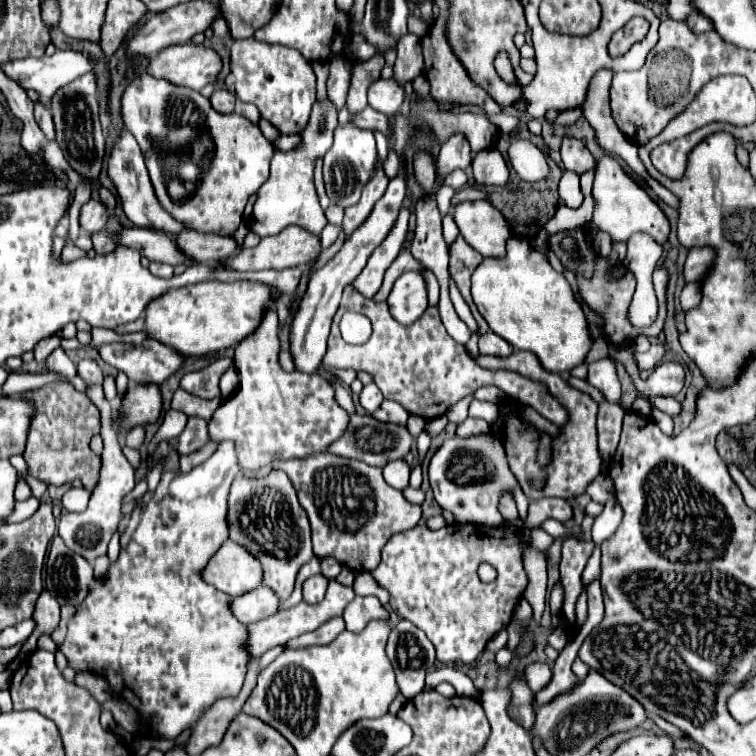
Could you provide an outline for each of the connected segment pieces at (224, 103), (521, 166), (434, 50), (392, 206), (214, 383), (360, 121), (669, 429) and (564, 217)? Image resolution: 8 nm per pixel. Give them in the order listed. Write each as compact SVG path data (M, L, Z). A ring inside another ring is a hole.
M214 90L214 94L210 96L212 108L216 112L222 112L222 114L234 110L234 100L236 100L236 96L232 92L228 92L228 90Z
M516 140L508 148L508 156L516 174L526 182L540 182L550 176L546 152L530 140Z
M438 16L426 34L426 46L422 48L424 50L424 76L430 82L430 96L440 104L476 104L476 106L484 108L488 114L498 114L500 106L496 104L496 100L482 86L472 82L466 68L452 52L452 46L448 42L446 24L448 24L448 20Z
M402 170L398 172L396 178L390 180L384 196L380 198L380 202L376 202L376 206L372 208L372 214L368 216L368 220L364 222L364 226L356 228L352 232L352 236L348 238L348 242L342 246L342 250L318 272L312 274L306 294L300 300L298 312L290 324L290 354L294 360L294 368L298 372L304 374L316 374L322 366L322 358L326 354L326 342L328 342L328 334L330 334L330 322L332 316L338 310L340 304L340 296L346 284L350 284L366 266L370 254L384 242L384 238L390 234L390 230L396 224L398 212L402 208L402 200L406 196L406 184L402 178Z
M220 358L216 362L212 362L210 366L194 372L194 374L184 374L182 382L180 382L180 388L190 392L190 394L196 394L200 398L218 398L220 396L220 388L218 388L218 380L220 376L224 374L224 370L228 370L232 366L232 360L230 358Z
M370 106L368 108L364 108L362 112L358 112L358 114L354 114L352 116L352 122L354 124L358 124L360 128L370 128L370 130L380 130L380 132L388 132L388 126L386 126L386 116L384 114L380 114L380 112L376 112L376 110L372 110Z
M654 404L652 405L650 417L654 420L654 422L656 422L660 430L665 435L673 435L674 424L672 418L668 414L660 411Z
M591 195L584 196L582 206L580 208L568 208L568 206L560 206L558 212L546 222L546 226L540 230L538 238L534 240L538 246L546 246L546 236L554 234L554 232L566 232L566 230L574 230L582 224L588 224L592 220L594 212L594 200Z

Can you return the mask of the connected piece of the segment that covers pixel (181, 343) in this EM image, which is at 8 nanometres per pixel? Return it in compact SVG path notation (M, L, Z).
M200 282L168 290L154 298L144 310L144 334L158 340L186 358L200 358L222 348L230 348L240 338L248 336L258 324L260 314L270 306L270 298L276 294L274 288L260 282Z

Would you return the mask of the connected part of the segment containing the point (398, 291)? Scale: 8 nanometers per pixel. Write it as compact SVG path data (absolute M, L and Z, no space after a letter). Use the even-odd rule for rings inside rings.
M404 272L388 296L390 314L400 324L412 324L428 308L428 294L420 272Z

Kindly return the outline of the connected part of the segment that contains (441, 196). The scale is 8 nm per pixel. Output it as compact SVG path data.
M448 186L440 188L436 200L438 200L438 208L440 208L440 214L442 214L442 216L448 214L448 210L450 210L450 198L454 196L454 192L456 192L456 190L452 190L452 188L448 188Z

